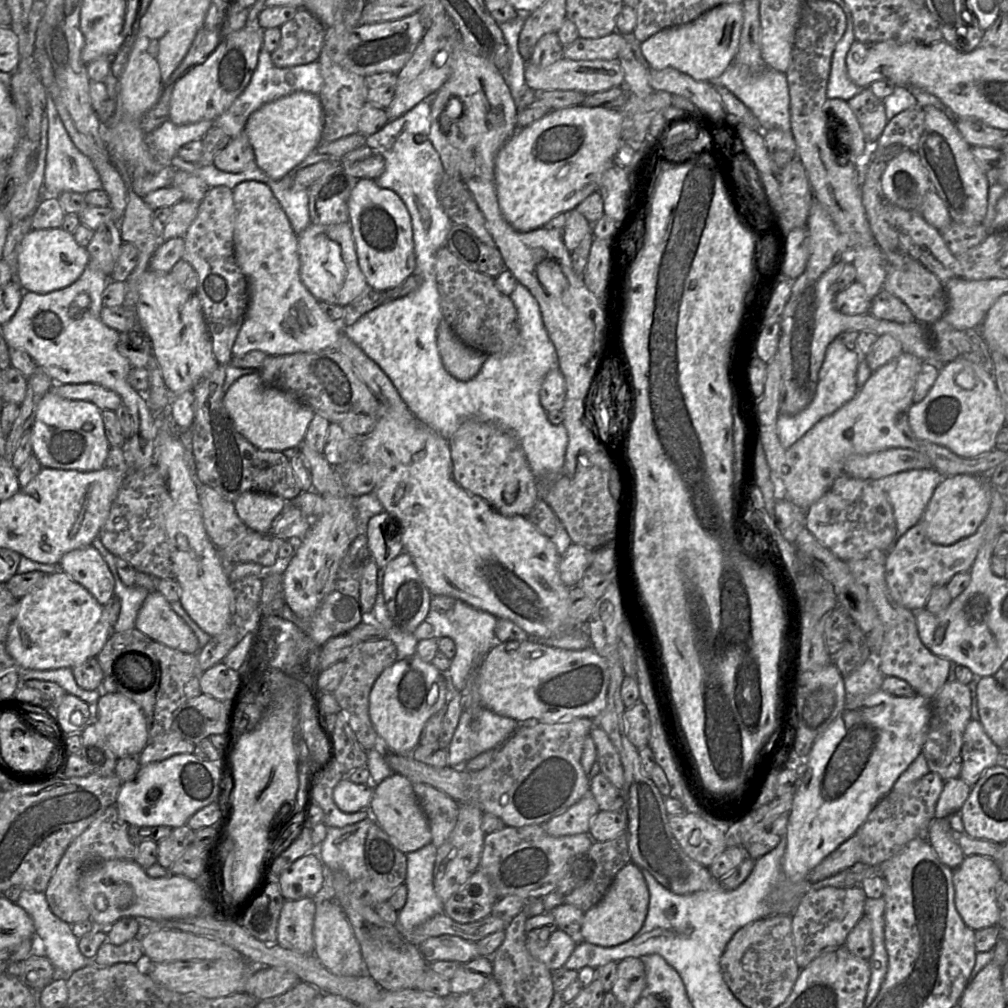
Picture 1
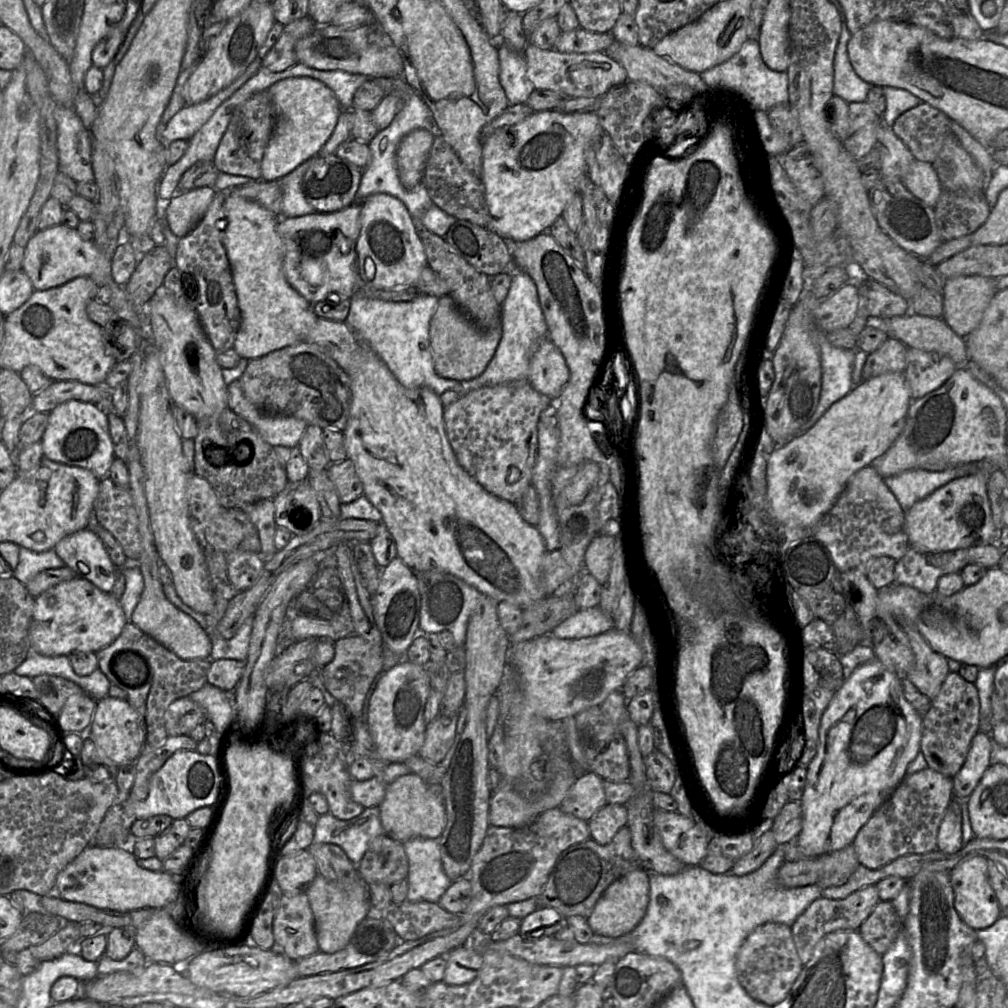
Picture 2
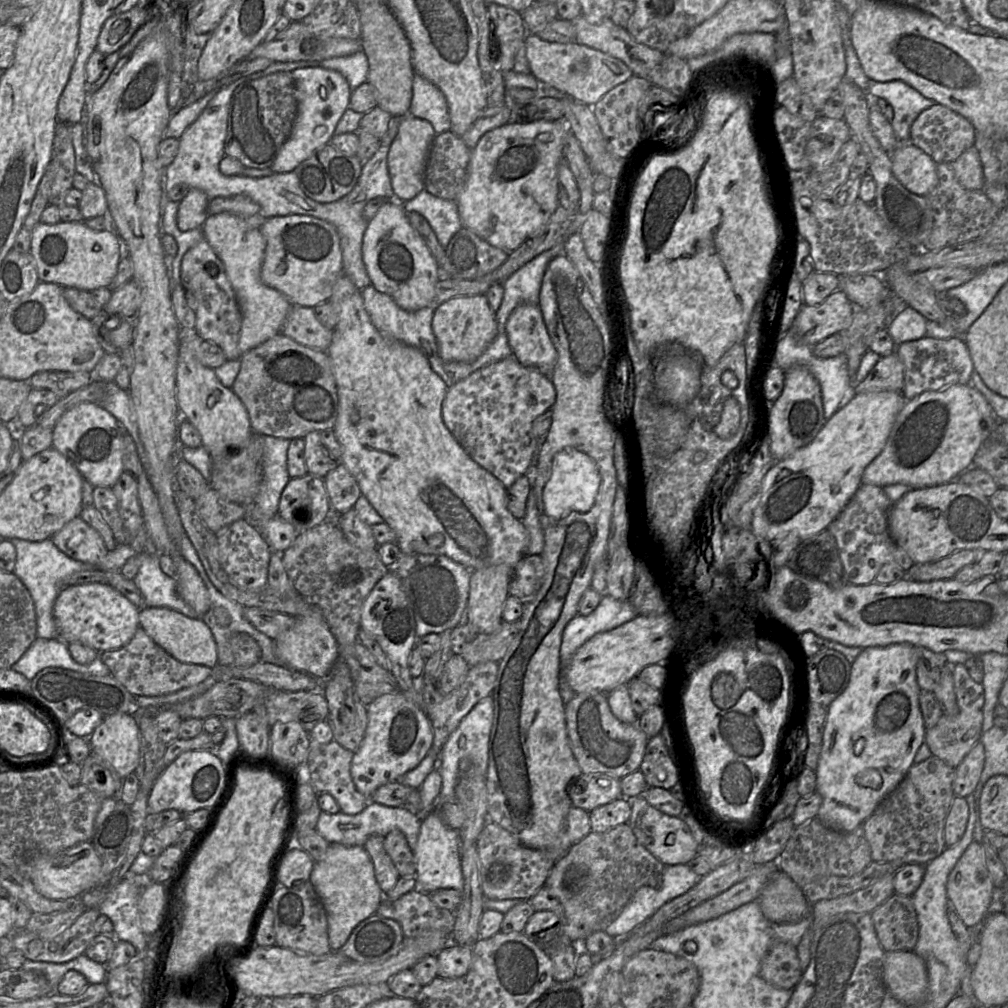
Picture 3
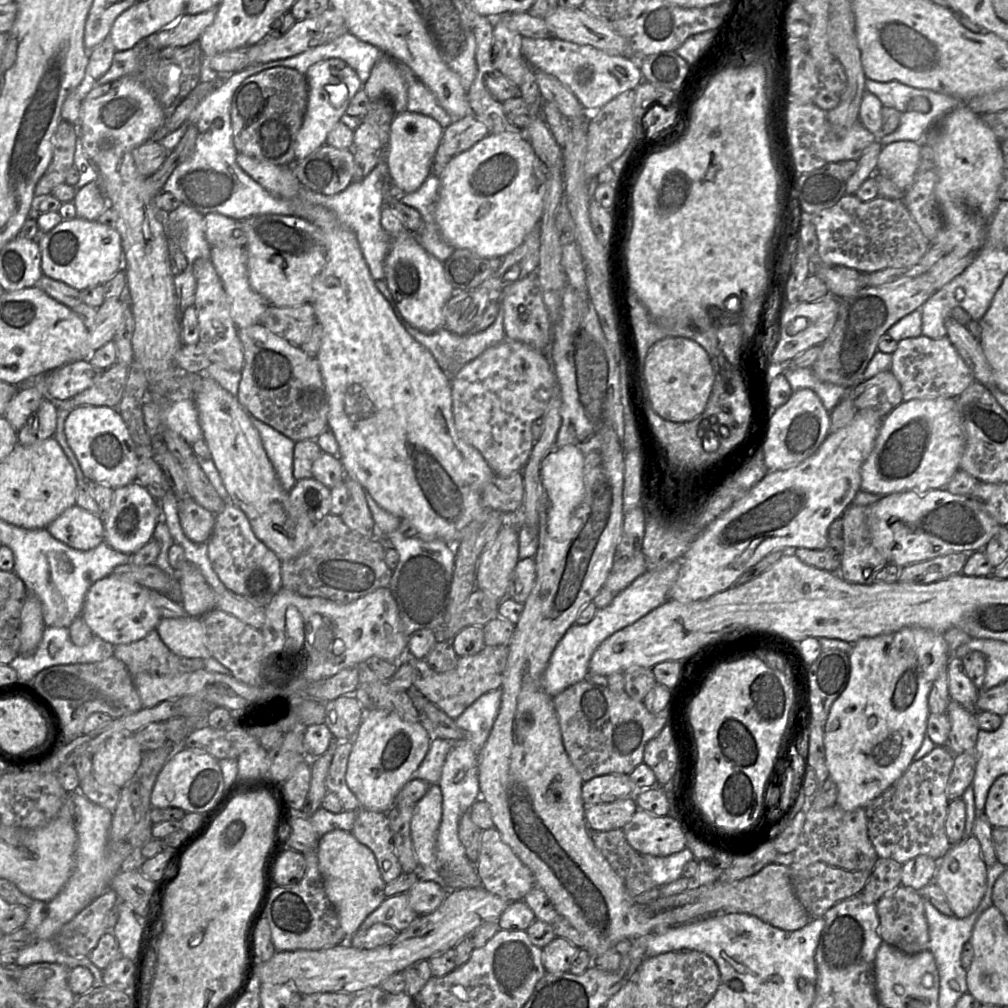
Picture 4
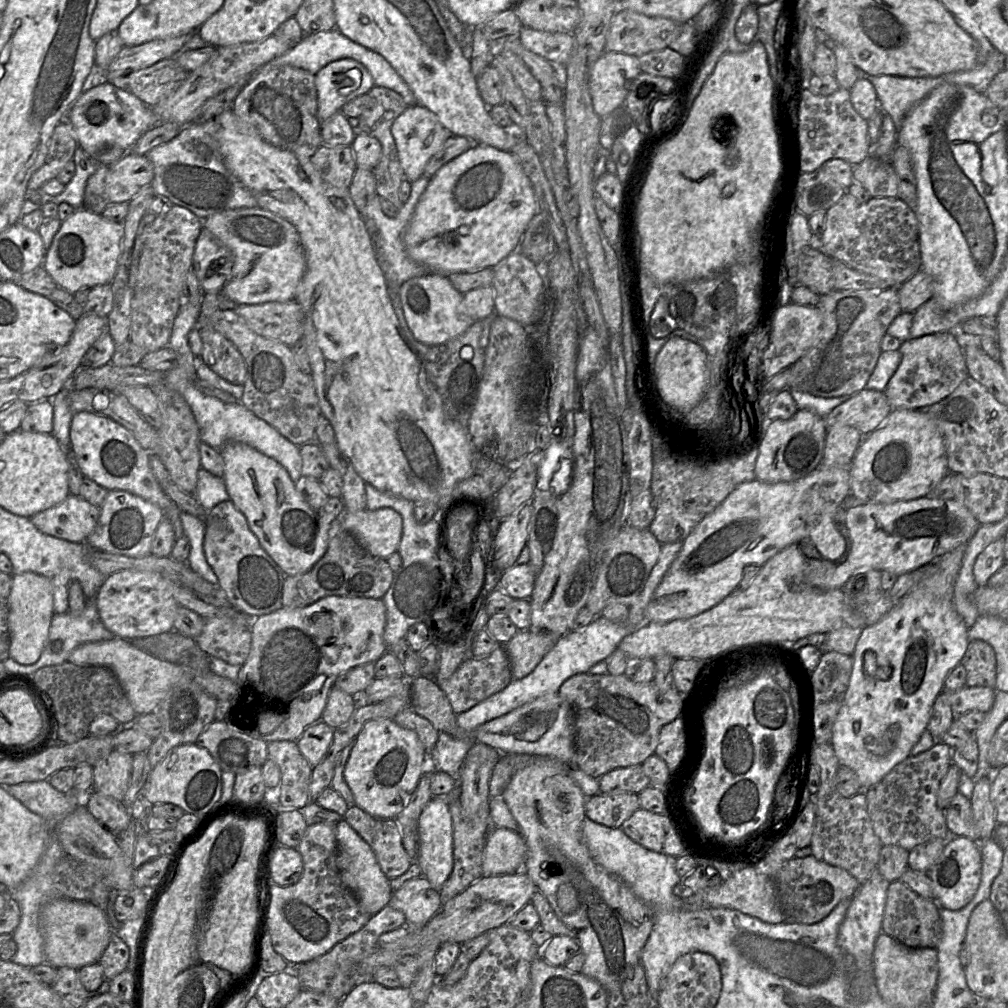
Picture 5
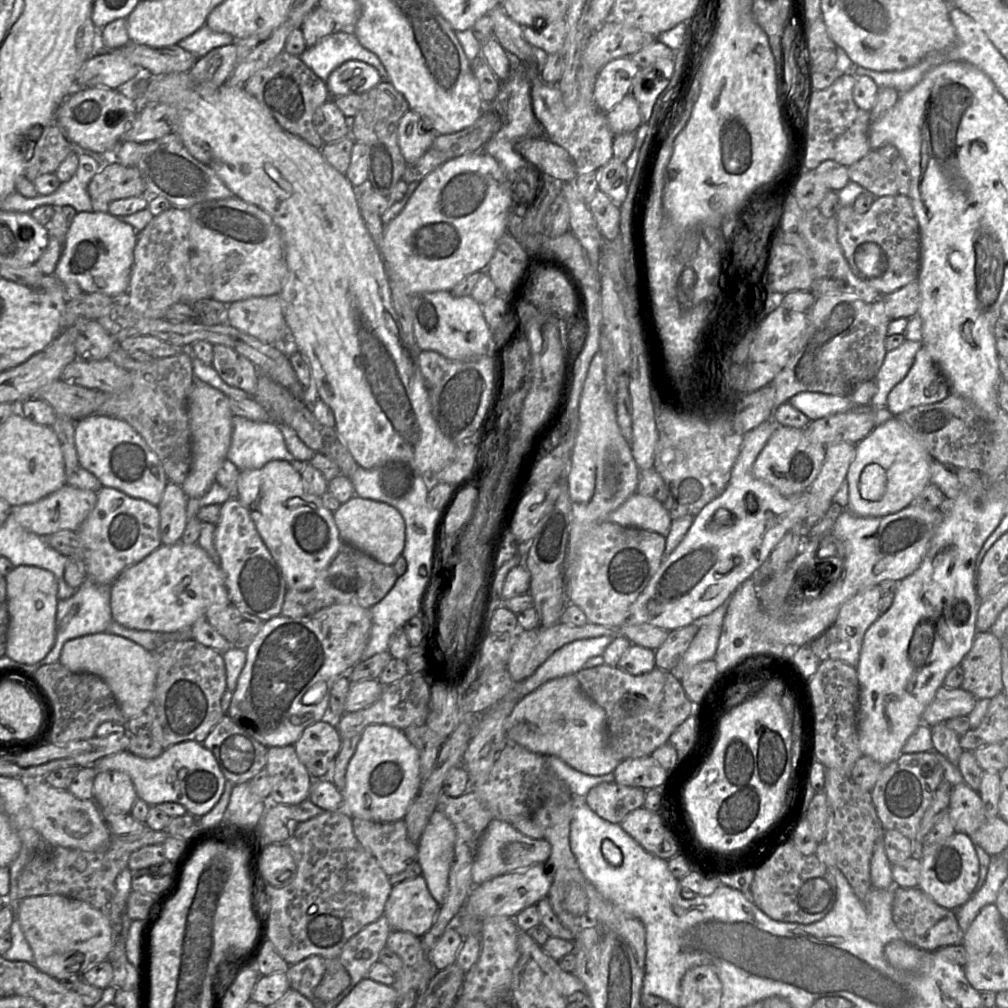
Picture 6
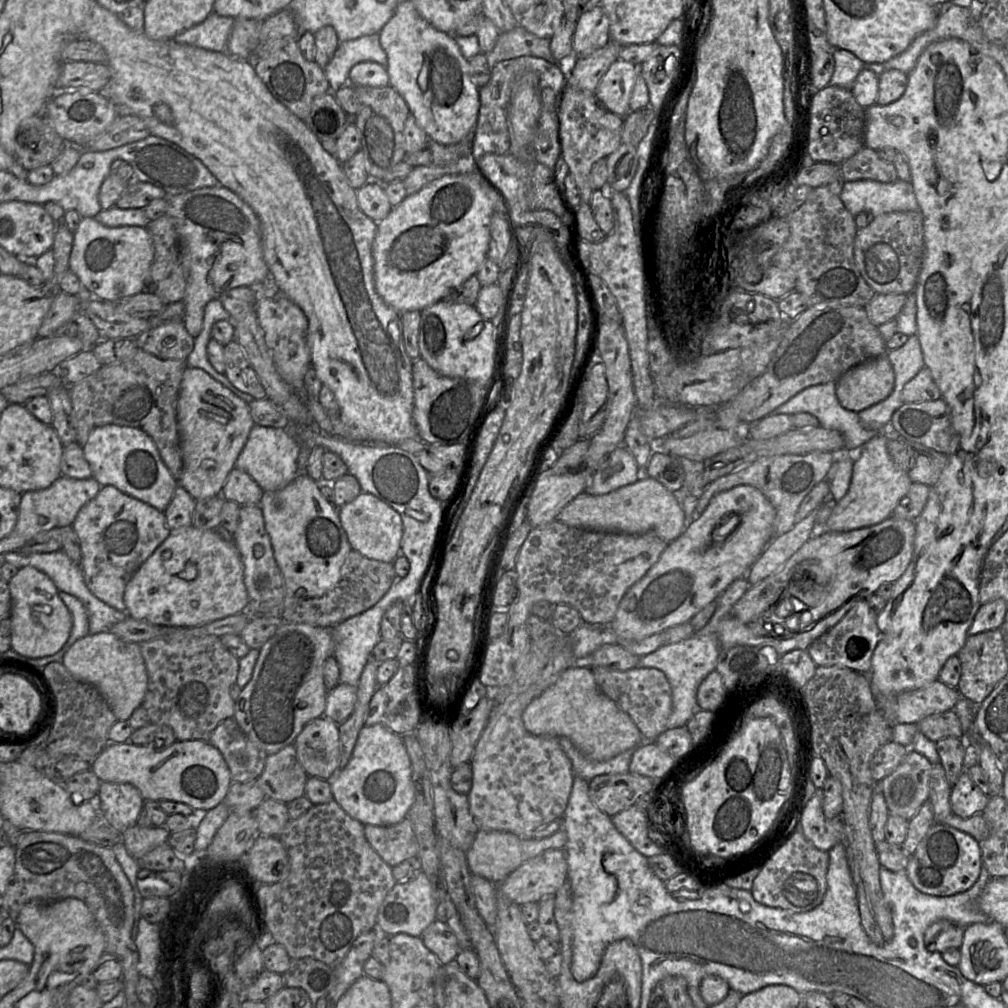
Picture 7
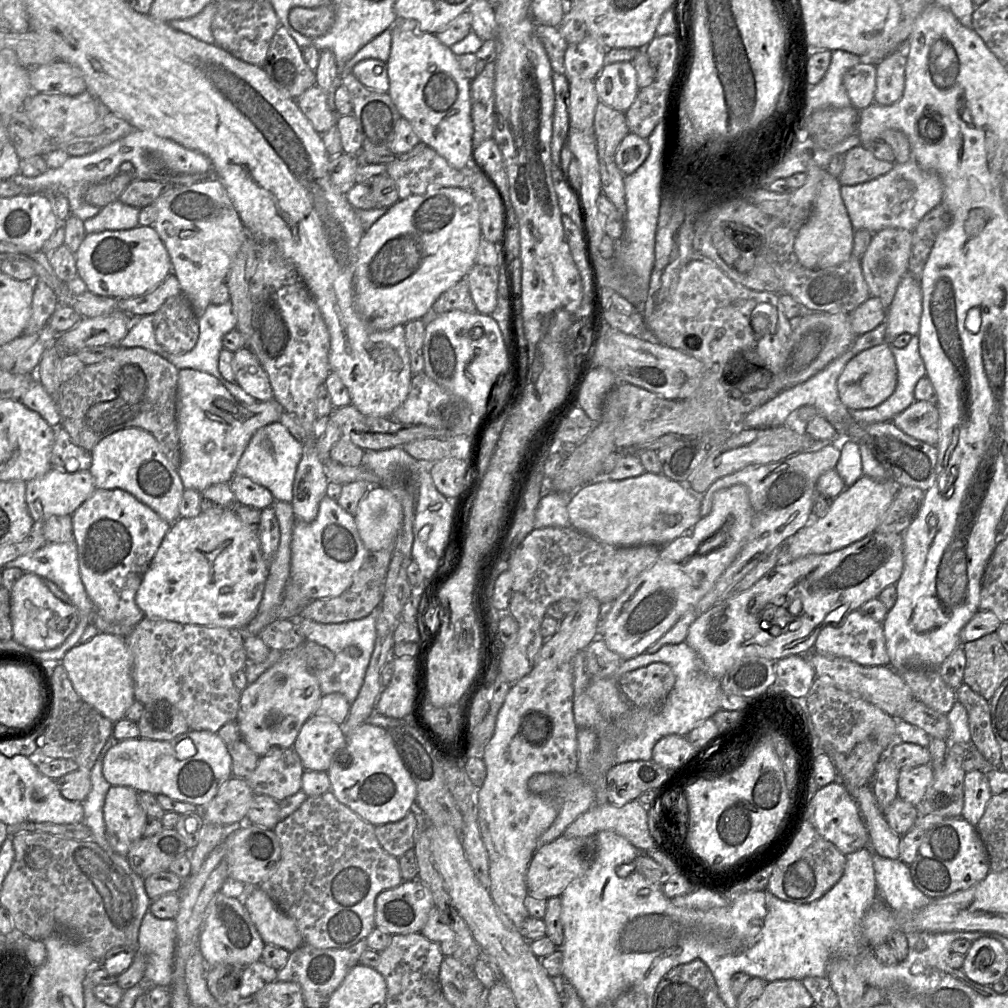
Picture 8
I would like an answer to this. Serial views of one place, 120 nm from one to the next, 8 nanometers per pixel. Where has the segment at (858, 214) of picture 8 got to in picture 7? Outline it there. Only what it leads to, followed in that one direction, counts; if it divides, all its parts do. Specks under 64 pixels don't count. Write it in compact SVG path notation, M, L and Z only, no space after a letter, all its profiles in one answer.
M900 179L892 183L846 181L839 197L854 217L861 212L876 217L890 212L919 210L912 183Z

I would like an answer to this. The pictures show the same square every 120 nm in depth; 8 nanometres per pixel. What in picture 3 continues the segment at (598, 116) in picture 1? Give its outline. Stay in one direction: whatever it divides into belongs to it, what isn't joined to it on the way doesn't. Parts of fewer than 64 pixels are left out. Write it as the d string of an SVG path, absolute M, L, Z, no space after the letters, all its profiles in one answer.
M538 120L530 123L508 122L486 132L471 149L467 179L456 201L462 227L508 253L543 229L559 206L558 167L564 159L567 131L569 129L564 121Z

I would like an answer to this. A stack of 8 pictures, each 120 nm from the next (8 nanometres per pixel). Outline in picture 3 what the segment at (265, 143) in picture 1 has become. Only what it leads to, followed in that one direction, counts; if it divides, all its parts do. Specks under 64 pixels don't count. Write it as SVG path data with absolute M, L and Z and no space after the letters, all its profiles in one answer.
M301 68L291 72L297 99L297 116L289 137L270 167L274 174L293 172L303 161L329 144L343 113L349 108L352 90L337 71Z

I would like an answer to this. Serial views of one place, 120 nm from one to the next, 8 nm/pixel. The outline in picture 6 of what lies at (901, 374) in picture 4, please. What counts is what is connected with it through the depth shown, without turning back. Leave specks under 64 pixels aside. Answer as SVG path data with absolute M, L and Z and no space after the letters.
M922 345L905 378L889 392L886 409L898 416L912 407L940 402L950 393L946 377Z

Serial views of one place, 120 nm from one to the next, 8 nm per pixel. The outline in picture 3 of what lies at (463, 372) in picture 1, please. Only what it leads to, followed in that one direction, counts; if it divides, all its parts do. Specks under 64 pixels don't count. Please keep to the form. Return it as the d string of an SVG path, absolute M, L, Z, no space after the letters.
M485 294L475 296L462 296L449 299L436 307L432 329L435 335L438 352L445 362L472 363L479 358L497 335L496 313L490 308Z

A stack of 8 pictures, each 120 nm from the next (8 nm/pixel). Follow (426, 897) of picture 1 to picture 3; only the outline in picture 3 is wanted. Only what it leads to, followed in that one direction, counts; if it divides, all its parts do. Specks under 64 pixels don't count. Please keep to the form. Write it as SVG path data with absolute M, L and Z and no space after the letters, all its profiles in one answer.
M438 808L422 819L413 855L416 864L415 890L430 894L439 889L452 888L462 892L464 878L459 834L457 830L452 829L442 821Z

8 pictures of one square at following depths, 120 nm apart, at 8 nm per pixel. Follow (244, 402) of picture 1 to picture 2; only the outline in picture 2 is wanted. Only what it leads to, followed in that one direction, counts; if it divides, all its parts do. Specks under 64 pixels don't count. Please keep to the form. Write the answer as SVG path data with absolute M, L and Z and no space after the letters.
M240 379L227 387L228 408L250 423L261 437L273 447L290 449L299 445L308 424L298 418L285 415L270 415L261 412L244 396Z

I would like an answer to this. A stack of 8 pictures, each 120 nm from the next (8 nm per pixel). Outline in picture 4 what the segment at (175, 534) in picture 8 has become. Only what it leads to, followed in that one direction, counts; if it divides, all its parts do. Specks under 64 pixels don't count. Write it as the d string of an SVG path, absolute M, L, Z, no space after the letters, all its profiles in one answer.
M110 574L96 581L88 590L81 617L93 635L116 646L130 644L156 629L162 619L146 587Z

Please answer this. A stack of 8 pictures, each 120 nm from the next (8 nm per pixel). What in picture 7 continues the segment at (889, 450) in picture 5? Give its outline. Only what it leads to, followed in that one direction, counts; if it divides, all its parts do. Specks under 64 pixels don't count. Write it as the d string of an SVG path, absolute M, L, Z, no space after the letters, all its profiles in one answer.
M877 433L861 446L861 454L854 462L847 493L837 502L825 526L818 526L817 522L815 523L813 535L823 532L847 532L872 526L892 515L900 500L907 494L912 481L891 458L887 442L884 433Z

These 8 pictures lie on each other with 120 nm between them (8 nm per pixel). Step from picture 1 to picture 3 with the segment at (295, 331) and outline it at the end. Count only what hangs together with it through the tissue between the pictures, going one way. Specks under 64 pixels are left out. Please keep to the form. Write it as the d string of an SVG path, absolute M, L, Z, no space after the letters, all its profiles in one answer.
M229 212L209 215L202 228L205 239L223 262L235 292L242 314L239 348L242 354L246 353L282 333L293 305L281 292L265 285L260 278L266 249L266 240L260 229L250 227L244 218Z

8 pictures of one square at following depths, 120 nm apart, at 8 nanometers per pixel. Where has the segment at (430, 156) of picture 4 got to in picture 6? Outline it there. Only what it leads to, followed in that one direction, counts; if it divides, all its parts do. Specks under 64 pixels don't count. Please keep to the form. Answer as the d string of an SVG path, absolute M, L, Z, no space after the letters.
M408 109L398 124L398 145L407 164L417 161L432 146L437 134L422 127L421 117Z

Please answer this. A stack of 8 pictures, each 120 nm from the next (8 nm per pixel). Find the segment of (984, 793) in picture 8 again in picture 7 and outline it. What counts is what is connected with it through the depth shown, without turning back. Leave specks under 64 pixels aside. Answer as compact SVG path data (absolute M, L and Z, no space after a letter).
M965 770L951 792L952 812L961 818L981 814L988 804L989 797L972 781Z

